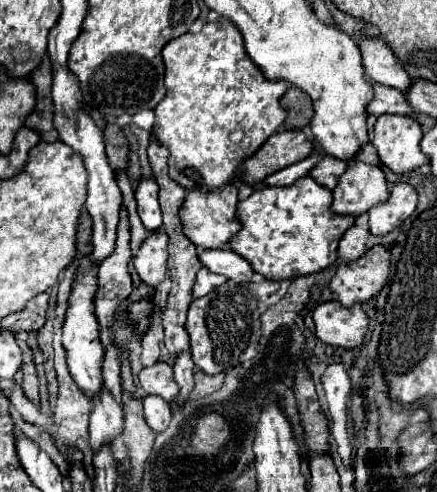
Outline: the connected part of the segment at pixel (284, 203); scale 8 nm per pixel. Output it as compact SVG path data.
M315 149L303 161L293 163L265 179L267 185L279 187L257 187L249 199L239 203L237 217L243 227L237 237L229 241L229 245L267 279L281 281L323 271L335 263L339 239L355 223L355 217L333 213L331 191L307 175L319 163L319 159L321 155Z

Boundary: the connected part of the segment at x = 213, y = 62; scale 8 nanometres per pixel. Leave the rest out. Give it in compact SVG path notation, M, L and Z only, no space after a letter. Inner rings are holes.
M217 19L213 23L205 23L203 29L199 33L185 33L173 41L169 41L163 51L163 63L165 63L165 99L155 107L155 123L153 123L153 137L159 141L159 145L167 147L169 149L169 177L173 181L177 181L185 191L201 191L201 193L207 193L207 191L213 191L215 187L221 187L221 185L227 185L233 181L233 175L237 171L237 165L245 159L245 157L251 157L275 131L277 127L283 123L285 119L285 111L281 109L279 105L279 99L281 95L287 91L287 83L283 81L269 81L265 79L265 75L261 73L261 69L247 57L245 53L245 47L243 47L243 39L241 39L241 33L235 29L235 25L231 25L227 19Z

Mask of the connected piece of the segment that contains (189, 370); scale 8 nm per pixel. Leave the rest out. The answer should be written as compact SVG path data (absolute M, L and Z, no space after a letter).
M189 351L177 355L173 369L175 369L175 381L177 381L177 385L181 387L181 389L179 389L179 395L175 397L173 403L175 403L177 407L183 407L185 401L189 399L193 387L195 387L195 381L193 381L193 369L195 369L195 365L193 365L193 361L191 361L191 357L189 357Z

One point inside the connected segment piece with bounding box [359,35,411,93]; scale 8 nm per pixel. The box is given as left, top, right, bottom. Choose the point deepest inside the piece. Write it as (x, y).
(379, 63)

